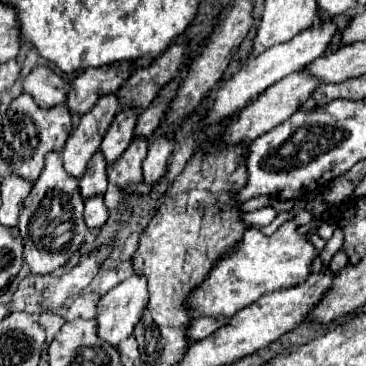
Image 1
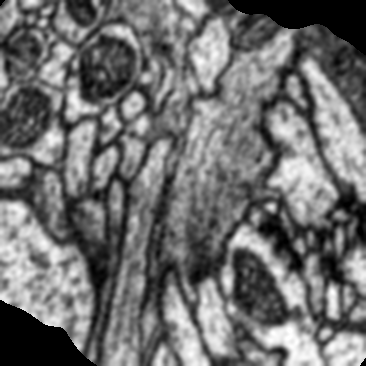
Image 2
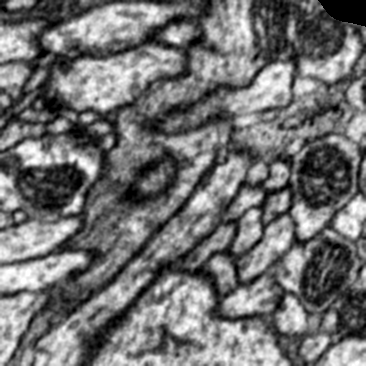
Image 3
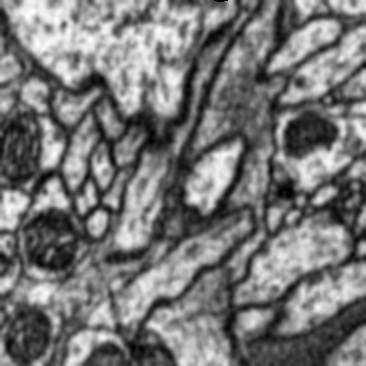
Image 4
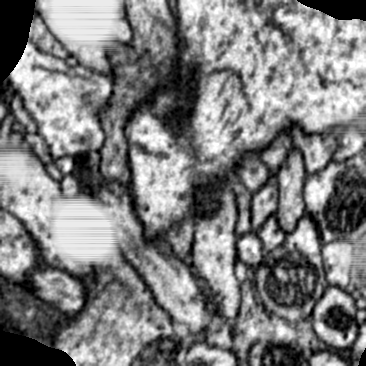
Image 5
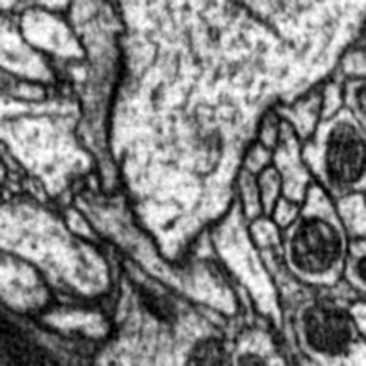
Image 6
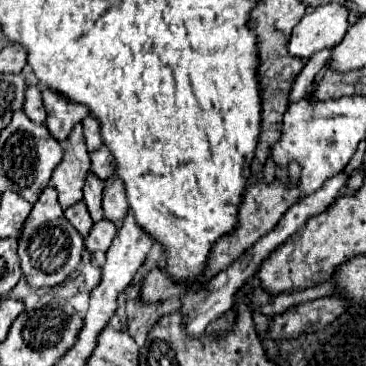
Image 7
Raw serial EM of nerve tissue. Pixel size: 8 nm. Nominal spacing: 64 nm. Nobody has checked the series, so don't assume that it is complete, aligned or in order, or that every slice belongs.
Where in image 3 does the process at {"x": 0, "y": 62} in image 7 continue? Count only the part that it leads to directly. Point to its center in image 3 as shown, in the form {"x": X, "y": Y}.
{"x": 311, "y": 347}

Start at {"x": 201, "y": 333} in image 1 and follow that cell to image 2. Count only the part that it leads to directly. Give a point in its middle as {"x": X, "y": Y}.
{"x": 295, "y": 90}

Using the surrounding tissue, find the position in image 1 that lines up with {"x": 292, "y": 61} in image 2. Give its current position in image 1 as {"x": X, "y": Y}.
{"x": 198, "y": 346}

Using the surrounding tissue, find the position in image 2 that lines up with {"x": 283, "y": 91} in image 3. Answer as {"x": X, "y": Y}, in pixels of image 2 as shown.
{"x": 201, "y": 49}

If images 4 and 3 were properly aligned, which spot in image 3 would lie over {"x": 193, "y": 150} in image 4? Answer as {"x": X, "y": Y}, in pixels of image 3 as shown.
{"x": 163, "y": 211}

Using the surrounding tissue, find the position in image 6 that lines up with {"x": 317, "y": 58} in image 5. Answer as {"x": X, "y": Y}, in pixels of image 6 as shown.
{"x": 274, "y": 24}

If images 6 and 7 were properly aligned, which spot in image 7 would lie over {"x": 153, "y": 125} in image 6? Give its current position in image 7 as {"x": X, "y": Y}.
{"x": 212, "y": 125}

